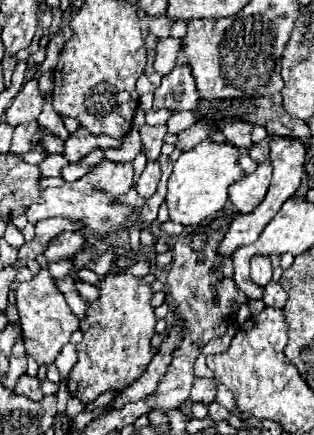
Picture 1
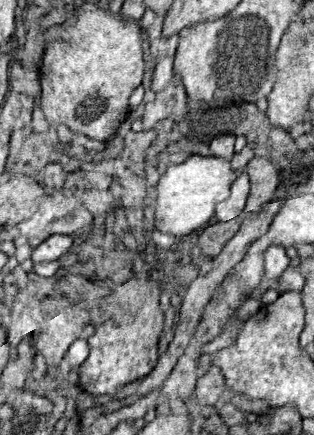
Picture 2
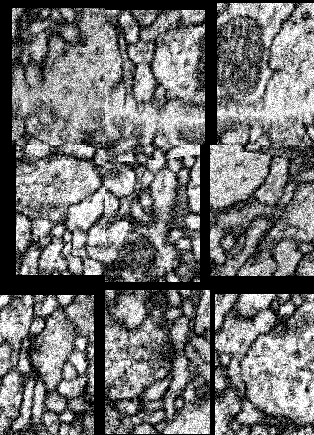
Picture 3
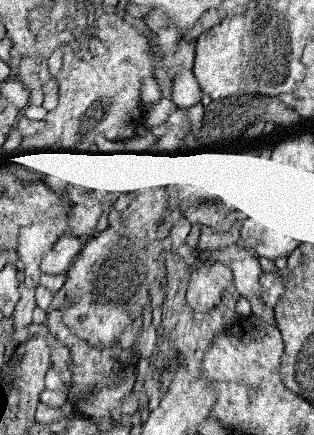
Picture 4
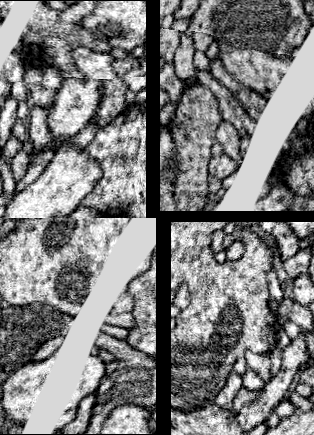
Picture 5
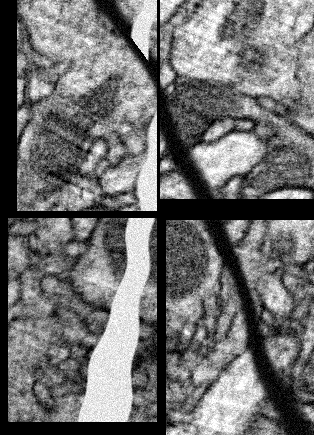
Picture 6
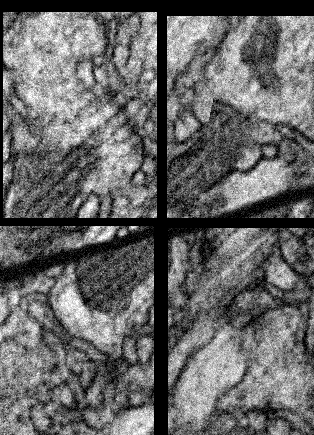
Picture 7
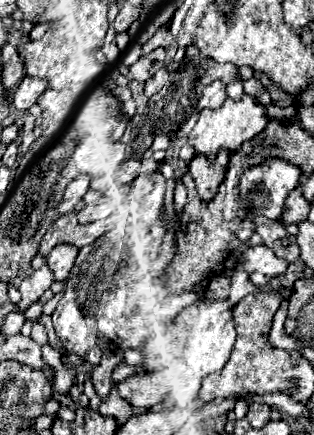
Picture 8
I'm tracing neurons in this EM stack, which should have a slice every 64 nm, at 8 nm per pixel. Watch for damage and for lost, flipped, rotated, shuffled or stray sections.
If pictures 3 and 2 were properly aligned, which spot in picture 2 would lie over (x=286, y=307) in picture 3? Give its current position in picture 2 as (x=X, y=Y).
(x=269, y=295)

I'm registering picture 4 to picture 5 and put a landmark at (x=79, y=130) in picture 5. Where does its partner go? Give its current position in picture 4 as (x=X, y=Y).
(x=198, y=340)

